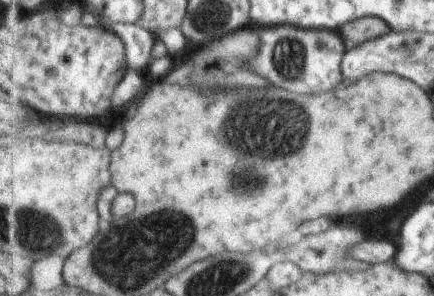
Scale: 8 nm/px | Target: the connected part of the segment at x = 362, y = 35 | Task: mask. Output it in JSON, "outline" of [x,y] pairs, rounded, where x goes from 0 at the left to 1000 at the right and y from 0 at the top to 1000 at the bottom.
{"outline":[[[846,54],[793,84],[783,115],[788,115],[800,162],[809,166],[836,152],[850,135],[889,122],[899,101],[901,91],[882,61]]]}

